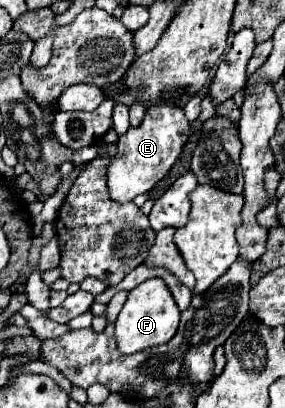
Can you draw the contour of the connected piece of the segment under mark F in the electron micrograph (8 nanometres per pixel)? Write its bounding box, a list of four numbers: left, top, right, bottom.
[115,278,179,354]

